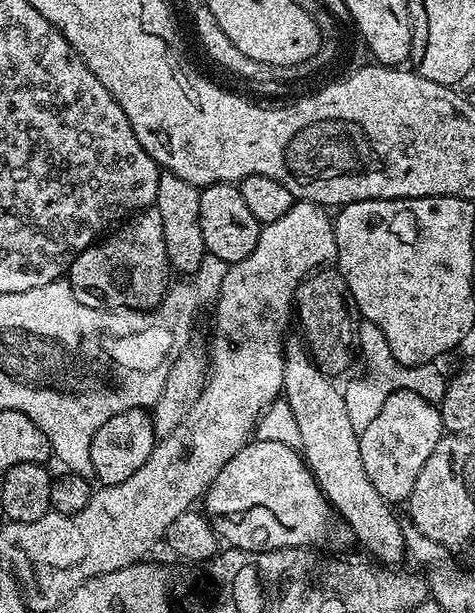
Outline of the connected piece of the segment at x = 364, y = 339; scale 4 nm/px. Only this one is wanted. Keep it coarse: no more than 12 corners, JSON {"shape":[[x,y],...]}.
{"shape":[[357,326],[371,371],[343,390],[356,428],[397,389],[422,398],[442,391],[438,365],[402,366],[381,328]]}

